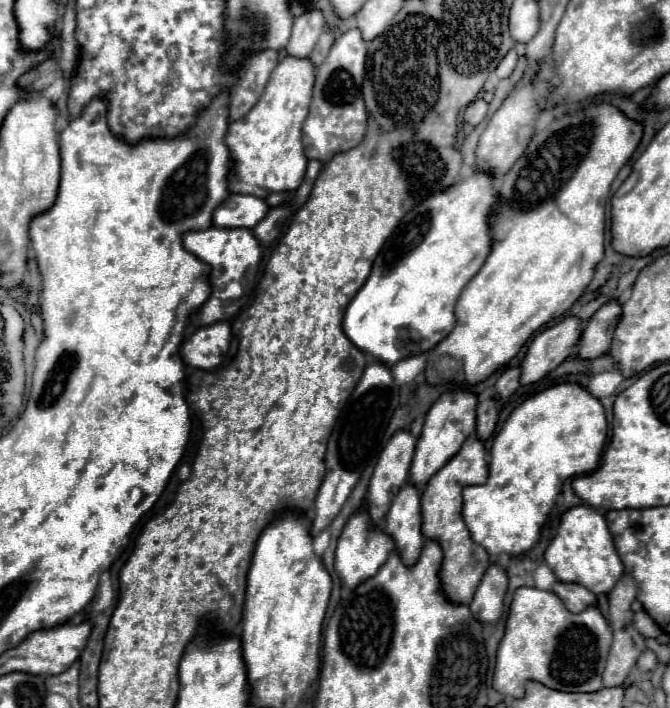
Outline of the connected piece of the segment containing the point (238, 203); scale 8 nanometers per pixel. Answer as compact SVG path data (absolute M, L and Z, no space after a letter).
M233 193L213 211L213 227L253 229L267 215L267 211L269 211L267 203L261 201L259 197Z

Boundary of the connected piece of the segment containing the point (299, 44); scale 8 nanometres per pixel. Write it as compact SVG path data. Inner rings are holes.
M313 11L313 13L305 13L301 17L297 17L293 21L293 31L291 31L291 37L289 37L289 43L287 43L287 53L291 57L299 57L299 59L305 59L311 55L319 35L321 35L321 29L325 25L325 19L319 11Z

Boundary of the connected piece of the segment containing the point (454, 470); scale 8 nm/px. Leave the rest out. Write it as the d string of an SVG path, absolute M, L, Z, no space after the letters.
M469 437L469 441L465 441L465 445L459 449L459 453L453 459L449 459L445 463L445 467L441 467L431 477L429 485L425 485L425 489L421 493L421 519L423 519L421 533L427 539L437 541L443 549L443 563L439 567L441 591L455 605L469 605L481 577L485 575L487 567L491 565L489 553L481 545L473 543L469 529L465 527L463 517L461 517L463 487L485 483L487 475L489 473L487 473L487 461L485 461L485 447L475 437Z

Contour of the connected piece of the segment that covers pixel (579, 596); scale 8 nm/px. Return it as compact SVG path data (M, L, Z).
M557 581L553 587L553 593L563 601L563 605L567 605L567 609L571 613L581 613L583 609L597 605L597 595L591 593L589 589L585 589L583 585L577 585L577 583Z

